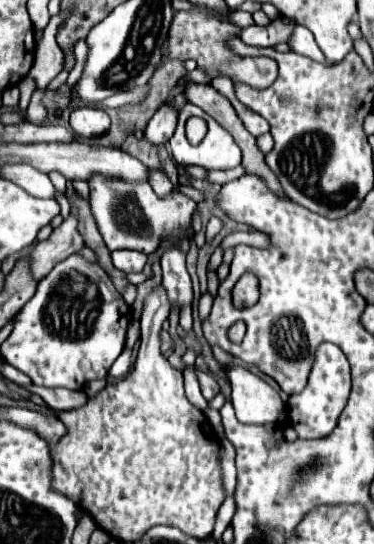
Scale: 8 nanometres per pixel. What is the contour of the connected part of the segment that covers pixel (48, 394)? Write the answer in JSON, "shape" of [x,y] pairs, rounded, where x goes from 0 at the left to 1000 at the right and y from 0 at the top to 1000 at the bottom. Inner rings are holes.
{"shape":[[[96,708],[64,710],[80,722],[107,726],[123,744],[139,756],[176,756],[176,752],[198,752],[214,748],[235,737],[225,719],[187,719],[187,715],[128,715],[128,711],[96,711]]]}

